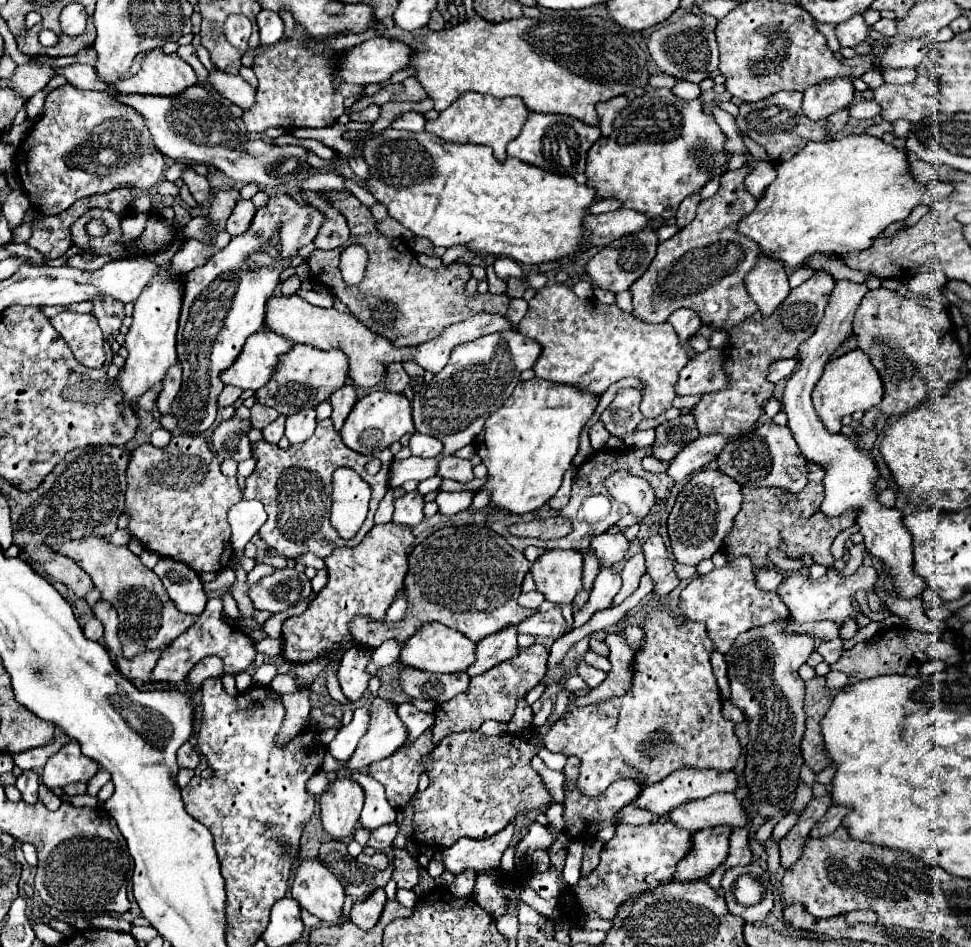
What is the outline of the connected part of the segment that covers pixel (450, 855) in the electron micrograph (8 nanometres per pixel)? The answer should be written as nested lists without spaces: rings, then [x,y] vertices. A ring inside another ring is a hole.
[[[510,823],[504,831],[488,837],[488,839],[468,839],[462,837],[448,849],[436,849],[434,861],[440,861],[448,873],[462,873],[472,869],[476,873],[498,869],[500,857],[510,845],[514,835],[514,823]]]

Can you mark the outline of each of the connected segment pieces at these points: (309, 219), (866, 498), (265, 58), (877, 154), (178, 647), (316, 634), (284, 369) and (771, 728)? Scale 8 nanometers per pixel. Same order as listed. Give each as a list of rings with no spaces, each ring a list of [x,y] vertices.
[[[288,195],[268,197],[266,205],[258,207],[246,233],[232,237],[206,265],[178,277],[184,289],[178,323],[178,363],[184,379],[172,403],[172,415],[178,419],[182,433],[198,435],[214,423],[216,399],[224,387],[218,379],[220,371],[232,365],[244,341],[264,325],[266,303],[274,295],[282,271],[290,267],[300,247],[316,239],[322,223],[324,213],[308,203],[298,203]]]
[[[848,280],[837,281],[831,293],[826,313],[816,329],[816,333],[800,345],[800,365],[798,371],[792,373],[792,377],[786,383],[784,389],[784,413],[788,415],[788,427],[798,441],[804,457],[812,463],[818,463],[824,467],[824,503],[822,511],[826,515],[840,515],[848,509],[856,511],[856,523],[860,525],[860,531],[864,535],[866,549],[878,557],[880,561],[890,565],[890,575],[894,575],[894,591],[904,597],[916,597],[922,595],[926,589],[926,581],[914,573],[914,555],[912,555],[912,535],[908,533],[908,527],[902,523],[902,511],[896,507],[882,507],[878,501],[878,489],[876,481],[880,477],[874,459],[868,451],[856,447],[848,437],[844,435],[832,435],[816,415],[810,393],[820,379],[820,373],[824,365],[828,363],[830,355],[838,349],[838,345],[852,333],[852,317],[856,307],[869,291],[866,284],[856,284]]]
[[[296,23],[290,39],[282,39],[254,57],[252,69],[258,77],[256,105],[242,115],[248,133],[264,133],[268,127],[330,127],[344,113],[344,99],[364,95],[362,85],[352,85],[346,81],[340,81],[336,87],[338,95],[334,95],[338,61],[344,51],[314,51],[310,41],[312,37],[308,37],[300,23]]]
[[[848,135],[826,143],[810,141],[792,159],[778,163],[778,177],[766,187],[756,209],[740,219],[736,231],[752,239],[760,247],[762,257],[772,257],[786,267],[798,269],[814,253],[833,253],[843,257],[848,251],[868,249],[888,225],[904,221],[916,205],[932,205],[950,193],[952,187],[946,181],[932,181],[928,185],[916,183],[910,175],[904,151],[876,137]]]
[[[210,599],[204,613],[198,617],[198,621],[168,645],[168,649],[164,651],[164,655],[160,657],[160,661],[156,663],[152,671],[152,681],[164,681],[164,683],[178,685],[184,681],[188,671],[206,655],[220,655],[224,661],[224,671],[230,675],[238,675],[246,671],[246,667],[254,661],[254,655],[256,655],[254,645],[256,643],[244,631],[222,621],[222,601]]]
[[[384,523],[374,525],[372,531],[352,549],[336,549],[324,559],[328,569],[328,583],[310,601],[302,615],[290,617],[282,627],[284,653],[288,663],[310,663],[322,653],[330,655],[334,645],[354,643],[348,625],[356,615],[366,615],[370,621],[380,621],[392,603],[392,597],[402,587],[408,571],[408,547],[414,543],[412,531],[406,525]]]
[[[294,343],[288,353],[282,353],[276,363],[276,373],[268,381],[268,385],[260,387],[254,397],[258,403],[276,409],[280,415],[296,415],[302,409],[314,409],[318,403],[326,401],[336,389],[340,389],[346,381],[348,359],[340,349],[314,349],[308,345]]]
[[[770,623],[764,627],[750,629],[742,633],[732,649],[726,653],[728,663],[728,679],[730,679],[730,699],[736,707],[740,707],[748,719],[750,729],[750,741],[746,745],[746,769],[744,779],[750,789],[748,803],[750,807],[764,819],[782,817],[788,813],[796,813],[792,807],[792,801],[796,797],[796,789],[802,783],[800,781],[800,767],[804,765],[800,757],[800,739],[804,733],[804,681],[798,675],[798,667],[806,663],[810,653],[814,651],[814,639],[808,635],[784,635],[782,633],[784,623]]]

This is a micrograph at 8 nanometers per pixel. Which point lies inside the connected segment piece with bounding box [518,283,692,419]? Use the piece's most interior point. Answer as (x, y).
(586, 344)

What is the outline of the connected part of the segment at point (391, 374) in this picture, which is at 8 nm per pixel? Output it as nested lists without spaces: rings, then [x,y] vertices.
[[[392,363],[386,369],[386,381],[384,381],[386,389],[392,393],[406,393],[408,385],[410,385],[410,377],[404,371],[404,367],[400,363]]]

